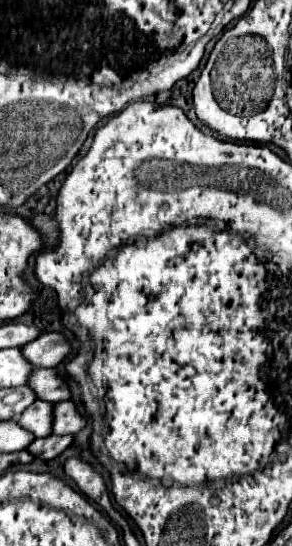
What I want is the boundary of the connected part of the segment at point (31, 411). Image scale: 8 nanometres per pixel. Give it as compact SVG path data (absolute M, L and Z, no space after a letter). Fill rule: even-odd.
M35 400L19 418L17 422L33 432L37 438L49 436L53 428L53 402L45 400Z

